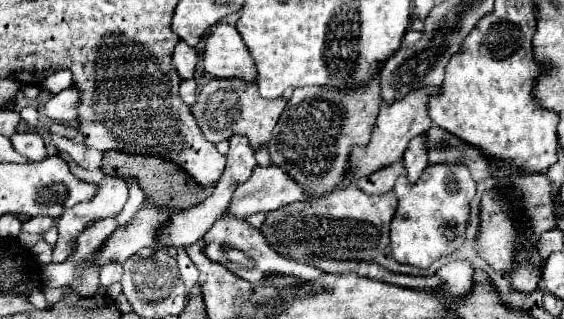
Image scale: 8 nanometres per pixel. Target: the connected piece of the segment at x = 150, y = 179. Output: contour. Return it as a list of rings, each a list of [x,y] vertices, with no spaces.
[[[108,151],[104,155],[102,171],[106,171],[106,175],[112,175],[112,177],[124,177],[124,179],[136,177],[150,203],[164,205],[164,207],[176,209],[176,211],[182,211],[186,207],[202,203],[206,197],[212,195],[212,189],[214,189],[214,185],[202,187],[190,175],[186,175],[186,171],[182,171],[176,163],[166,161],[162,157],[156,157],[156,155],[148,157],[148,155],[130,155],[130,153],[124,153],[124,151]]]

